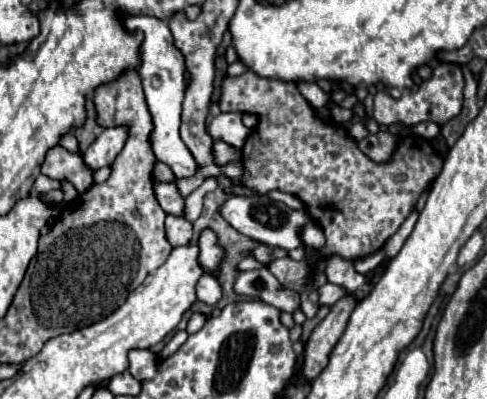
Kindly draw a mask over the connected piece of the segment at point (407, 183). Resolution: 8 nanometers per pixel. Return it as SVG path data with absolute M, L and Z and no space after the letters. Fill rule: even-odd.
M248 71L240 77L228 77L224 81L220 109L252 113L258 117L256 139L246 139L242 147L242 187L252 189L254 193L268 193L278 189L298 197L304 203L310 219L326 235L326 245L318 249L318 255L322 259L338 255L346 261L356 261L384 247L384 243L398 231L402 221L410 215L420 193L428 189L428 183L432 179L438 177L444 163L432 147L432 143L416 133L398 137L394 155L384 163L376 163L358 149L358 143L350 137L348 129L342 123L318 117L316 109L300 95L294 83L262 79L260 75L254 75L254 71Z

